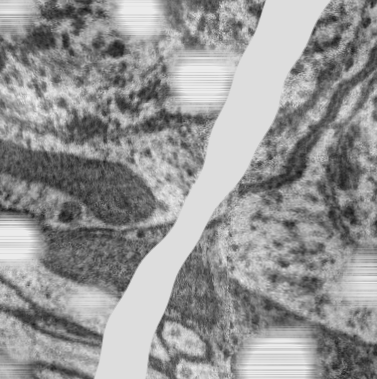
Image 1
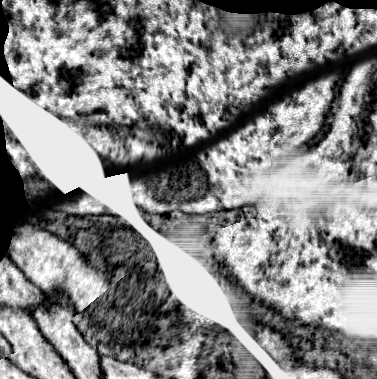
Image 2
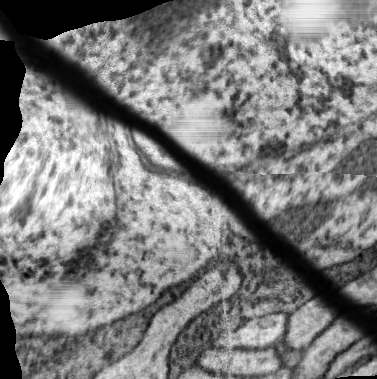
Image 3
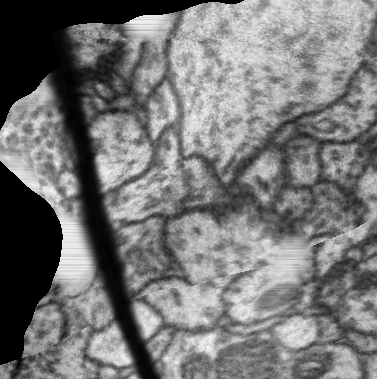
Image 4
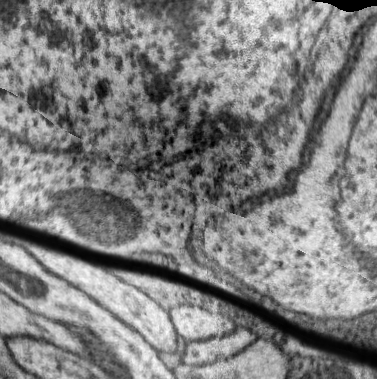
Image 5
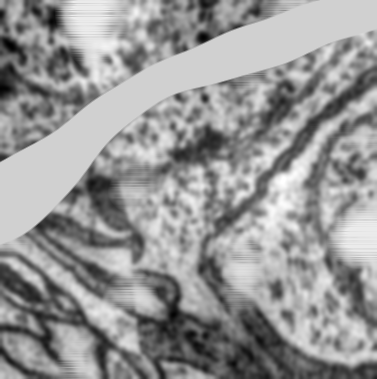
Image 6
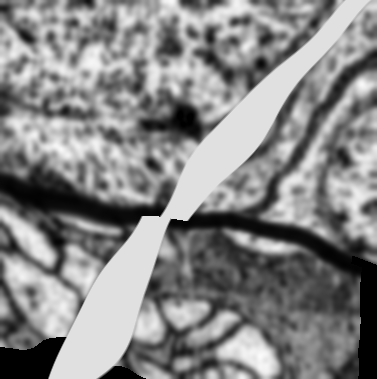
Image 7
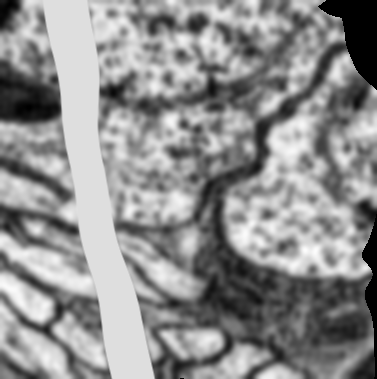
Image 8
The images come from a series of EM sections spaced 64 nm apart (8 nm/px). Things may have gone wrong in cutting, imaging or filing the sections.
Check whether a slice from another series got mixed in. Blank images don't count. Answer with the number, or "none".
4

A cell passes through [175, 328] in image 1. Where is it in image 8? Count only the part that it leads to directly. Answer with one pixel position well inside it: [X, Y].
[190, 346]

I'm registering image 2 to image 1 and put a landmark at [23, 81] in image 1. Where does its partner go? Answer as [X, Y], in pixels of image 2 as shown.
[112, 88]

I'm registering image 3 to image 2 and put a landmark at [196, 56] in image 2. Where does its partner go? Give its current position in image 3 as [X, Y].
[224, 62]

